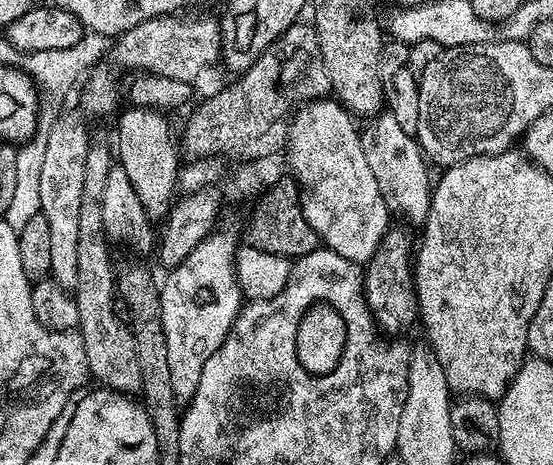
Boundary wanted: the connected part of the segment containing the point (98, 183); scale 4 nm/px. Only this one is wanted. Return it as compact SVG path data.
M92 142L87 148L85 157L85 189L81 189L81 214L77 221L79 236L77 237L77 281L73 288L77 317L79 318L78 332L85 341L85 357L87 369L92 380L102 385L108 391L120 393L138 393L141 389L141 369L137 365L137 345L133 341L133 333L126 322L119 320L115 313L117 307L117 292L115 290L115 272L109 240L105 233L105 220L101 218L101 196L105 190L105 180L109 178L113 166L113 151L103 143Z

